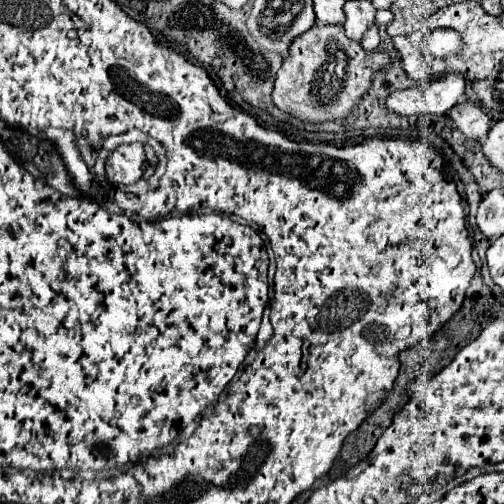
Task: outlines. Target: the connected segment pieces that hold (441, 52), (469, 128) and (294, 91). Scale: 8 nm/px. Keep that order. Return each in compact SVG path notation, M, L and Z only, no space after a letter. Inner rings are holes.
M450 28L436 30L428 36L428 50L436 58L456 54L460 50L460 36L456 36L456 32L452 32Z
M470 100L456 104L448 116L472 140L482 140L490 132L490 116Z
M314 24L308 32L300 34L296 40L292 40L288 48L288 56L284 58L278 74L276 84L272 92L274 104L296 116L302 122L324 122L324 120L338 120L342 116L348 116L348 112L354 108L354 104L360 100L360 96L370 88L370 80L374 72L390 64L390 56L382 52L366 52L360 42L350 40L344 34L342 24Z

